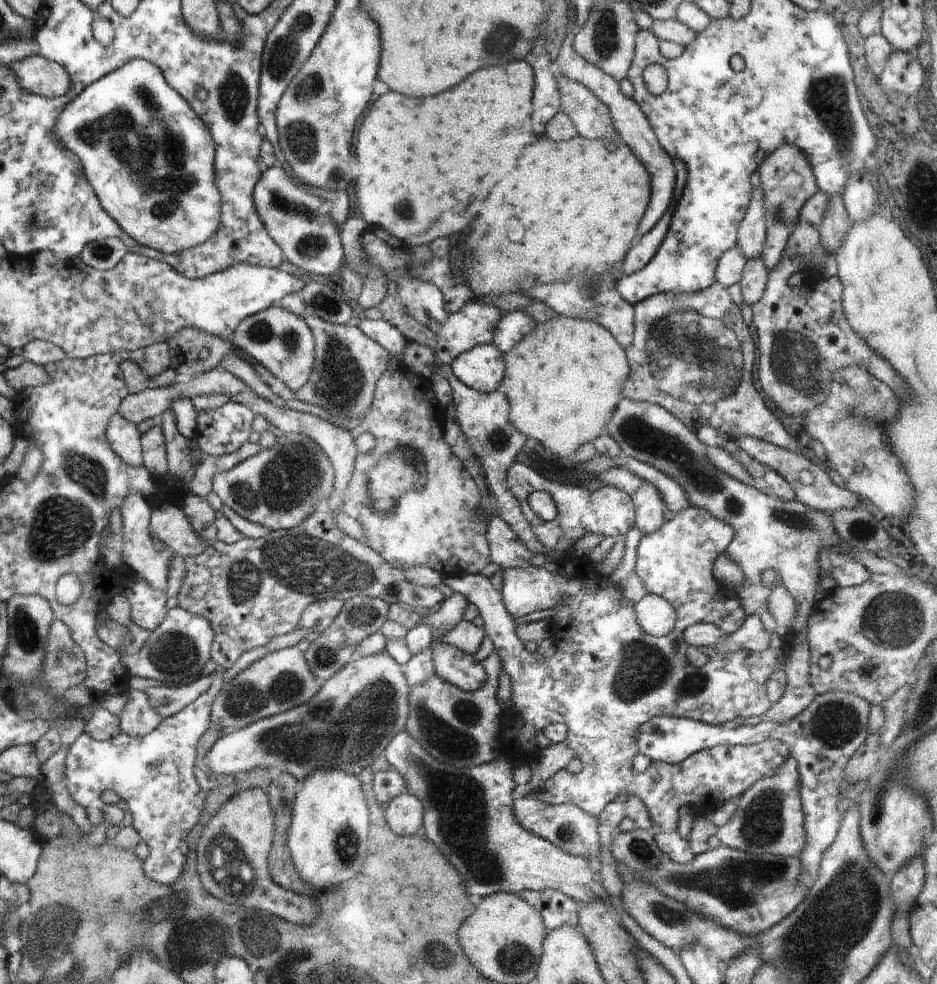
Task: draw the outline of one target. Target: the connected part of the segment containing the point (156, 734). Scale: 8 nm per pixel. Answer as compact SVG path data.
M217 668L212 674L212 684L207 692L198 696L194 702L183 708L175 715L166 717L150 734L141 737L131 737L120 732L118 736L108 741L99 741L88 734L82 734L69 746L67 756L67 787L73 799L87 808L92 800L101 796L101 792L112 789L128 804L134 822L132 826L138 832L142 841L150 847L148 858L143 860L143 869L146 876L160 884L176 882L183 871L187 854L190 849L186 842L189 830L198 827L205 796L195 779L196 754L198 752L199 738L212 726L211 708L213 700L222 688L222 674L224 671Z

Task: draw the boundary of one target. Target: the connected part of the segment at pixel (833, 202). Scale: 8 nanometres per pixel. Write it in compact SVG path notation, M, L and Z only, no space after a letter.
M840 195L829 196L826 212L817 226L820 244L828 253L834 255L853 223Z

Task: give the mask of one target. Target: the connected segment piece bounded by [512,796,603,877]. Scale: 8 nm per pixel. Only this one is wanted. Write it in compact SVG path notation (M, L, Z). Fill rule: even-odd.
M522 797L513 799L513 815L516 820L526 829L532 831L544 840L558 845L568 854L582 857L589 862L595 877L599 875L600 856L603 852L601 836L598 832L599 819L588 814L578 805L566 803L561 805L549 805L541 800Z

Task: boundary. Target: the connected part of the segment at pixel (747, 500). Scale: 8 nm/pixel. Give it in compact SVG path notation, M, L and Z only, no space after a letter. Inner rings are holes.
M626 397L619 400L615 413L608 421L606 430L621 448L622 455L619 458L613 459L606 455L595 458L596 448L592 442L582 444L572 458L586 472L602 474L600 478L602 478L604 484L610 484L611 487L623 490L631 496L635 508L635 526L625 535L620 534L617 538L611 535L602 536L602 542L596 548L591 549L589 557L599 566L602 566L604 574L610 576L610 584L623 592L627 580L635 574L639 540L644 535L660 530L660 527L665 523L662 515L666 508L677 511L692 505L707 510L712 516L731 526L735 532L733 541L723 553L720 553L713 564L712 572L716 580L726 583L737 591L741 590L741 585L745 579L748 586L758 588L762 570L775 568L778 570L788 592L799 602L799 615L793 627L796 632L796 642L794 642L794 648L791 648L790 654L788 654L789 660L786 661L786 668L783 668L787 674L786 691L778 702L771 703L770 708L761 718L782 722L800 714L817 695L812 688L809 677L811 652L806 643L805 632L807 620L816 603L814 594L820 589L822 572L819 562L821 560L821 550L828 548L830 553L833 550L837 552L856 548L856 550L862 552L874 552L880 558L889 560L889 552L886 549L890 546L892 539L885 529L885 524L878 521L871 514L869 508L865 508L861 504L859 496L850 489L835 485L827 471L806 459L800 452L780 448L774 443L756 437L739 436L735 439L738 450L734 451L731 456L722 447L708 447L705 445L697 437L697 433L693 433L690 428L684 426L679 418L676 418L663 406L648 401L633 401ZM741 450L744 450L752 458L748 466L741 464ZM769 469L779 472L784 477L784 480L795 492L794 499L785 501L757 488L757 482L760 479L762 480L762 476Z

